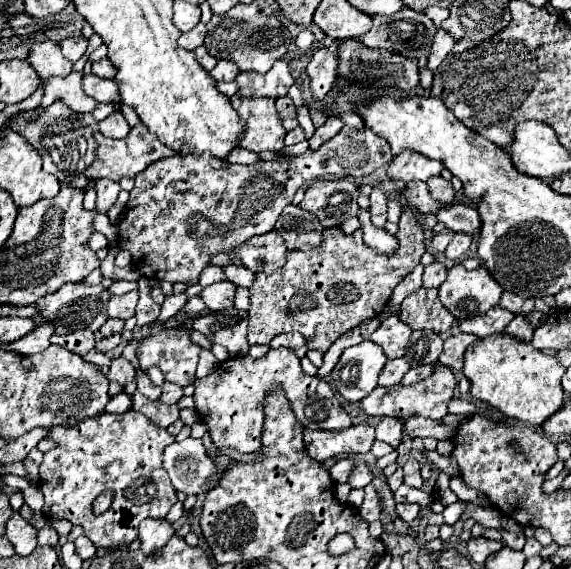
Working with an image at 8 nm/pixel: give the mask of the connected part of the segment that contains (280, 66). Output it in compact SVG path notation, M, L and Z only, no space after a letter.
M278 60L272 70L266 74L253 71L238 74L236 82L240 84L240 96L246 98L280 98L288 94L288 88L294 84L290 68L284 60Z

